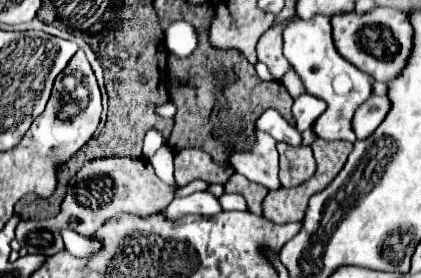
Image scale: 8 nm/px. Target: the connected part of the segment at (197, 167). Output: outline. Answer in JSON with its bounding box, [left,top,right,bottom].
[173,147,235,187]

